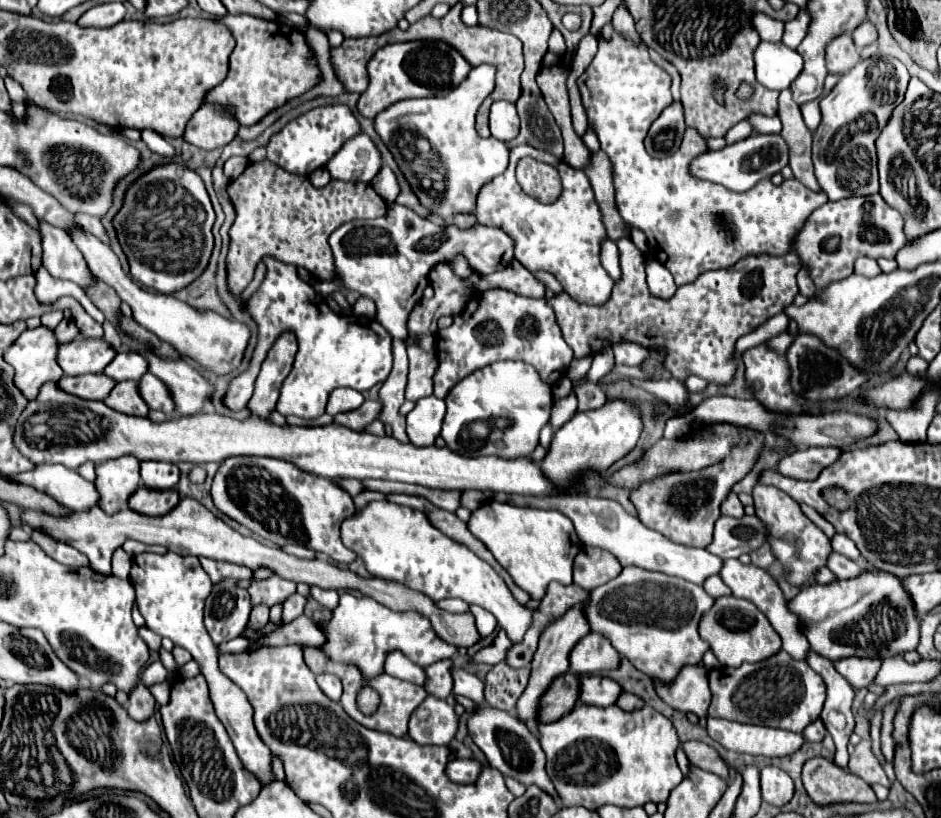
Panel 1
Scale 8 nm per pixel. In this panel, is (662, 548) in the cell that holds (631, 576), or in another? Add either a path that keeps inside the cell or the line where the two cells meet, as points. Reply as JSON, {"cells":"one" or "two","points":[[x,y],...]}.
{"cells":"two","points":[[623,567],[642,567],[649,571],[680,577],[685,579],[685,581],[695,583],[695,585],[703,586]]}

